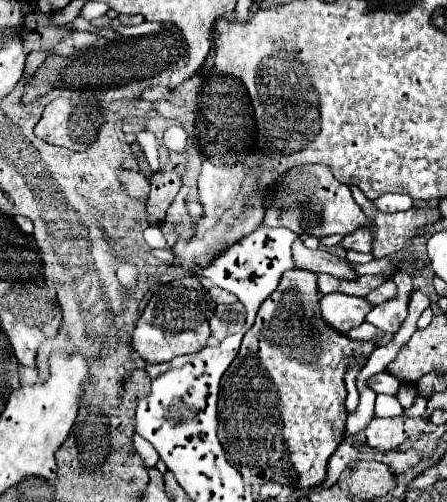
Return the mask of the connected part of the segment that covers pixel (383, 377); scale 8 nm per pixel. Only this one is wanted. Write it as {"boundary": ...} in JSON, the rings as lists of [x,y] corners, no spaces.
{"boundary":[[[380,372],[368,380],[368,388],[372,388],[376,394],[396,394],[400,384],[396,384],[396,380],[388,376],[388,372]]]}

